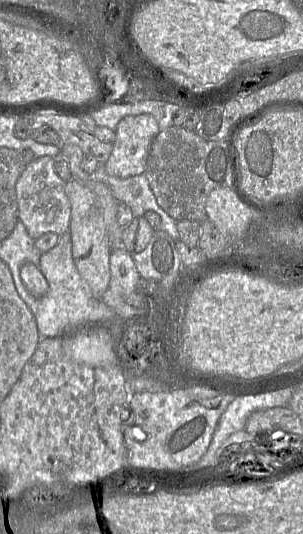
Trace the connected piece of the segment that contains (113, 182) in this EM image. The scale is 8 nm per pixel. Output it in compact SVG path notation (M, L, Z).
M100 164L92 175L104 183L119 202L128 205L134 217L144 217L147 211L153 210L161 217L161 230L166 231L175 242L180 239L177 220L159 206L145 173L119 178L109 175L104 164Z

